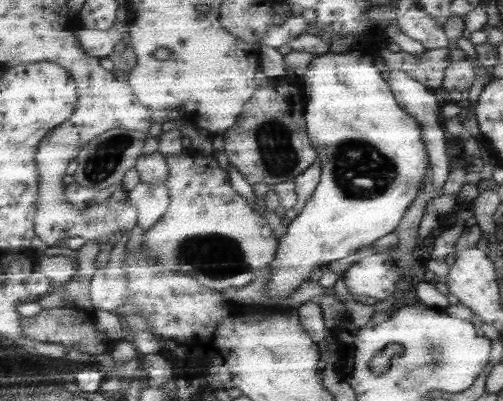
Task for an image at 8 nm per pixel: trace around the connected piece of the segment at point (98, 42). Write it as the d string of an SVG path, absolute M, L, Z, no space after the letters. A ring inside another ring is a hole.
M118 22L110 30L84 30L84 28L80 28L78 38L80 38L80 44L86 48L86 52L90 56L102 60L102 58L108 58L110 54L114 54L118 40L124 38L122 30L130 34L128 24L124 24L124 22Z

